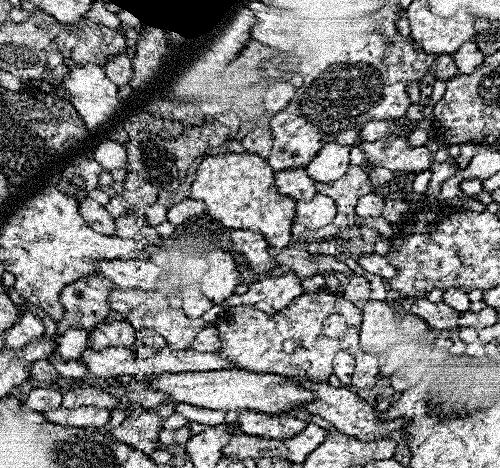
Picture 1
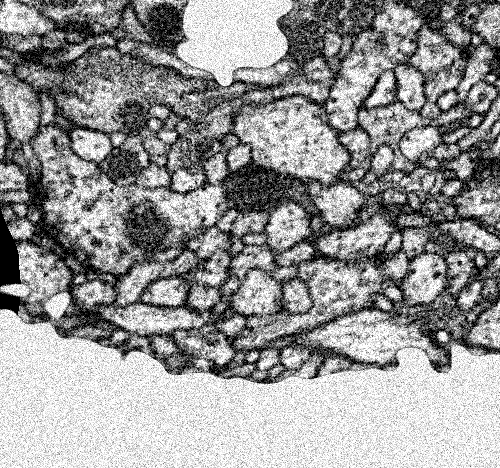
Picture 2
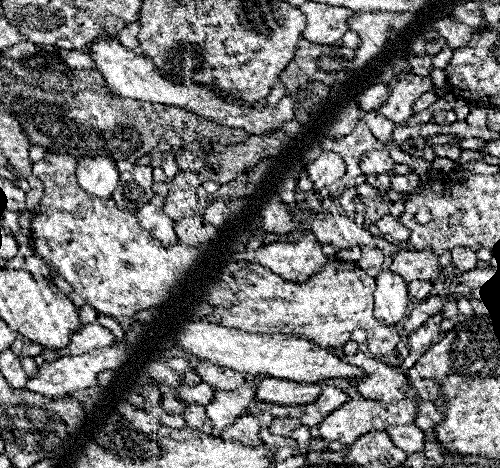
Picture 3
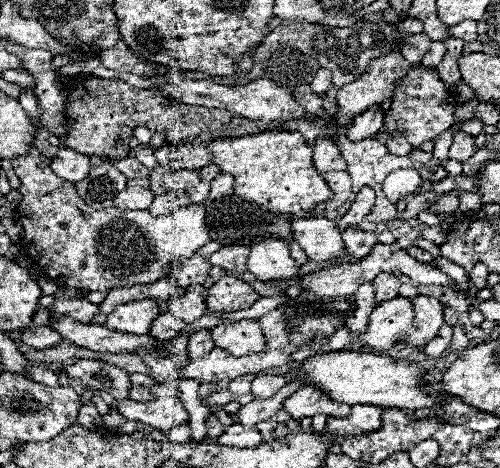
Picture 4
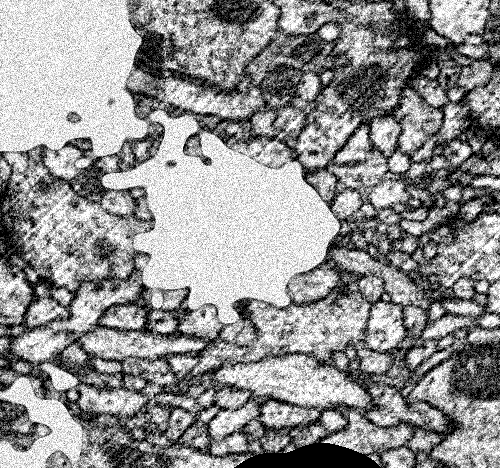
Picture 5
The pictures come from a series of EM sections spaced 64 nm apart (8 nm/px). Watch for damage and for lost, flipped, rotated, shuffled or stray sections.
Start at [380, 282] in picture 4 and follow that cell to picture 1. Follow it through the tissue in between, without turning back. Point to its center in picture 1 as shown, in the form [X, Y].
[358, 291]

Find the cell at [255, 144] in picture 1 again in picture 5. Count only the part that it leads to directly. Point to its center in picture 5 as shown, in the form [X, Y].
[291, 120]

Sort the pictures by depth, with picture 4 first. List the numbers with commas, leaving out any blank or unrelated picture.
4, 2, 5, 3, 1

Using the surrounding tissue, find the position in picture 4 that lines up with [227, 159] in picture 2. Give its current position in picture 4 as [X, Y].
[208, 187]

